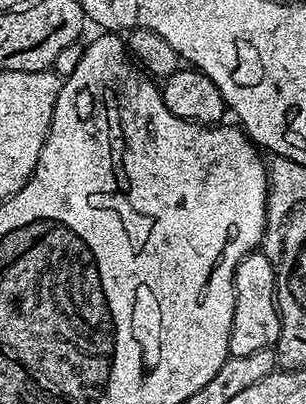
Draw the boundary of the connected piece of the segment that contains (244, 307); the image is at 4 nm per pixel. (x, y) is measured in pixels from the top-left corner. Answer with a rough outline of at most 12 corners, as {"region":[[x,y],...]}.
{"region":[[254,250],[235,271],[229,353],[279,340],[273,260]]}

